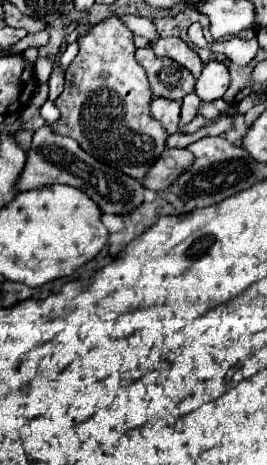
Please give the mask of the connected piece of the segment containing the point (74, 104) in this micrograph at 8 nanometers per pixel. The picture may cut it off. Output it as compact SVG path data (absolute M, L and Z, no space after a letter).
M118 17L96 23L92 31L80 39L80 51L66 71L64 91L54 103L62 119L52 123L52 129L76 139L80 147L98 161L142 181L148 165L152 165L166 147L166 131L160 121L150 115L154 95L144 69L136 65L132 39L134 33Z

